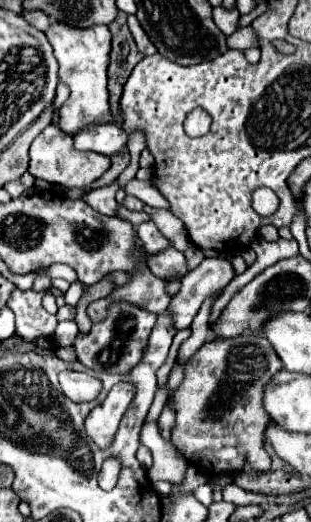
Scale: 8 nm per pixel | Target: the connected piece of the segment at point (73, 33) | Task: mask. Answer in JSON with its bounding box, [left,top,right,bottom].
[47,23,115,135]

